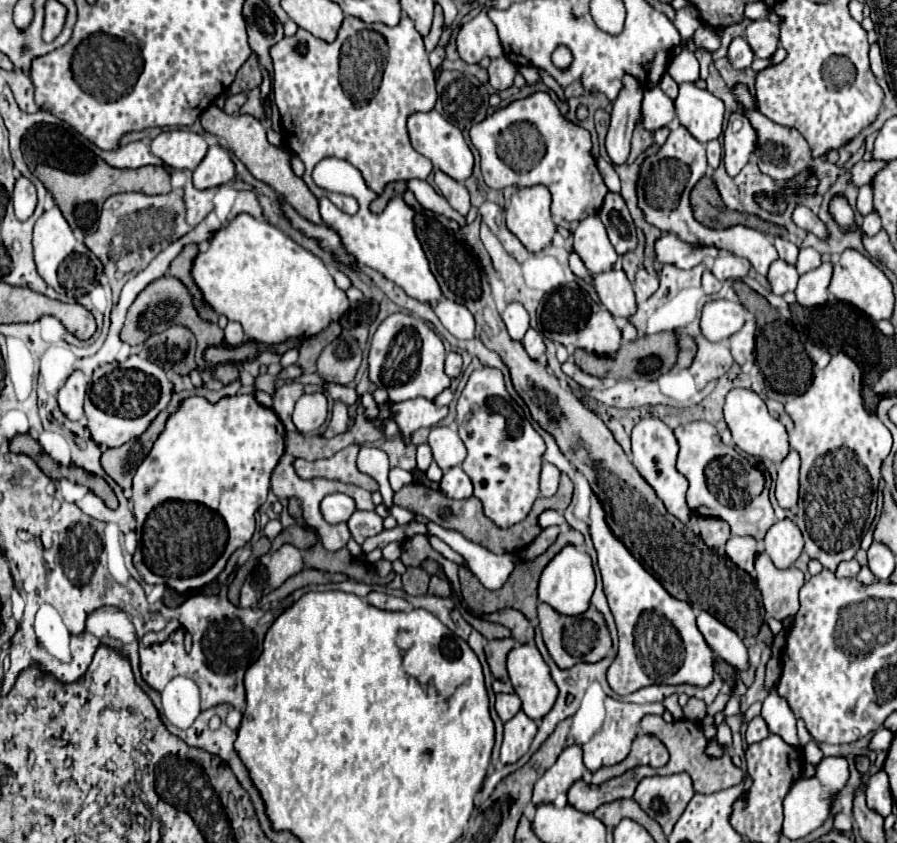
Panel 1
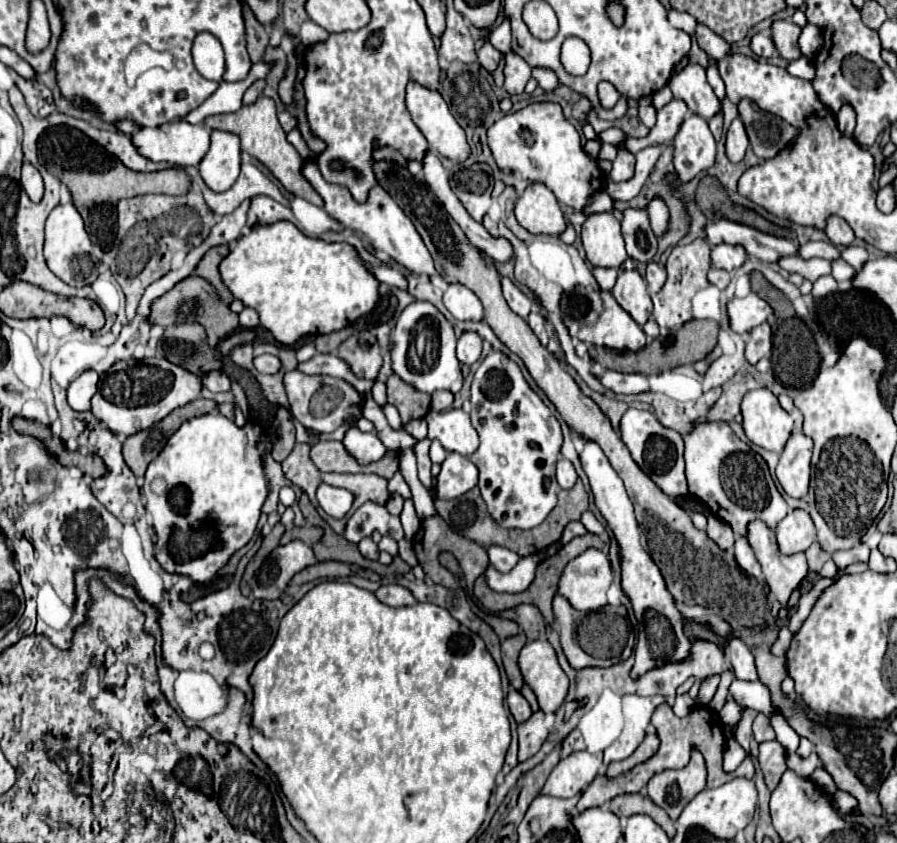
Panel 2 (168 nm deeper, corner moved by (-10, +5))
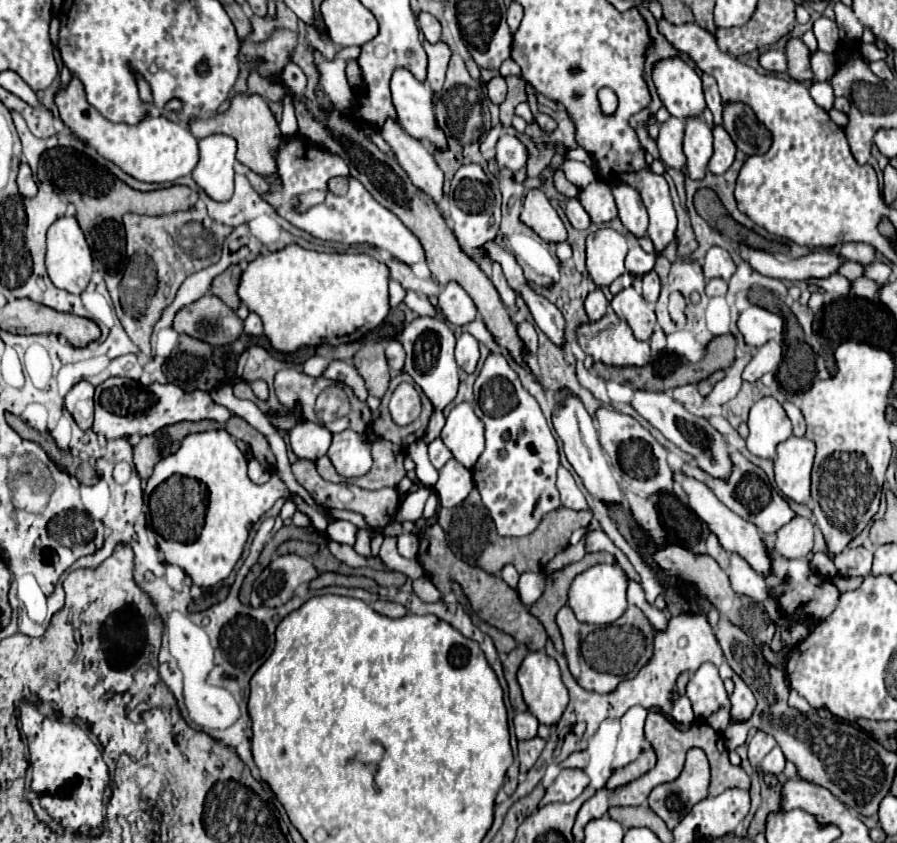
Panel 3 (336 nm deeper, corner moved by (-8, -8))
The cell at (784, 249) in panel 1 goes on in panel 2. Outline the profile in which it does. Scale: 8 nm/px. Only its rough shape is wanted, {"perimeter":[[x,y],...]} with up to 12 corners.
{"perimeter":[[831,242],[799,244],[799,256],[839,258],[839,248]]}

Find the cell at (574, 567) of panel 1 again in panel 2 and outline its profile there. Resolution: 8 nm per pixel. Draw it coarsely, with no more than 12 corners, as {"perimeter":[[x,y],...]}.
{"perimeter":[[587,548],[565,566],[557,594],[575,610],[607,604],[607,554]]}

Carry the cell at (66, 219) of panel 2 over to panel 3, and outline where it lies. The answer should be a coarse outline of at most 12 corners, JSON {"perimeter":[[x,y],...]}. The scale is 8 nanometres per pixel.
{"perimeter":[[75,217],[47,231],[53,285],[79,295],[93,273],[91,249]]}

